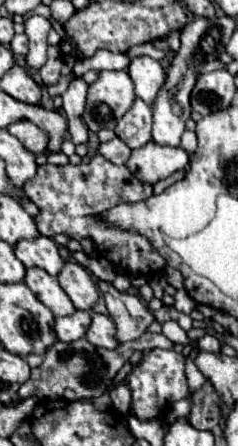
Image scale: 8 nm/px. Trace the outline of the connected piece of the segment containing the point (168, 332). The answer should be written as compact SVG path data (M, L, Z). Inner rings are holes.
M168 321L162 325L162 333L172 341L172 343L190 343L190 339L186 337L186 331L178 327L176 321Z

